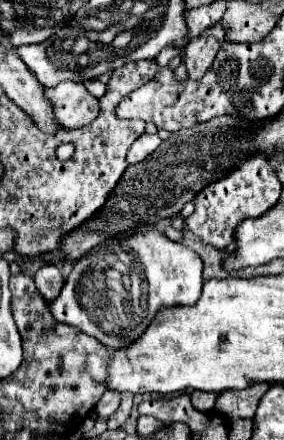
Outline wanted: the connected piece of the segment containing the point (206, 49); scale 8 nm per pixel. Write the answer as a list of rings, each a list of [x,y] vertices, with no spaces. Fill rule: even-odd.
[[[214,25],[208,27],[206,31],[202,31],[200,37],[192,39],[184,53],[184,65],[188,69],[188,77],[190,79],[202,79],[204,73],[210,69],[218,49],[220,49],[220,39],[224,39],[224,27],[222,25]]]

